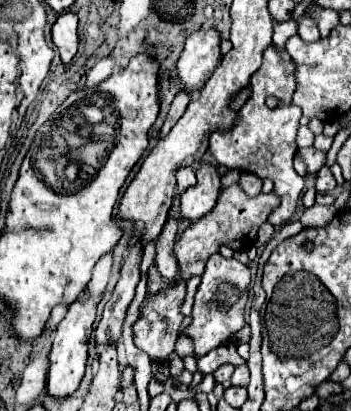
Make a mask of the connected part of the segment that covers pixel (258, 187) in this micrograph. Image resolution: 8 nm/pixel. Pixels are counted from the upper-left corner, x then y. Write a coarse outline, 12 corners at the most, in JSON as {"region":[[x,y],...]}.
{"region":[[242,173],[240,187],[246,195],[262,193],[262,179]]}

